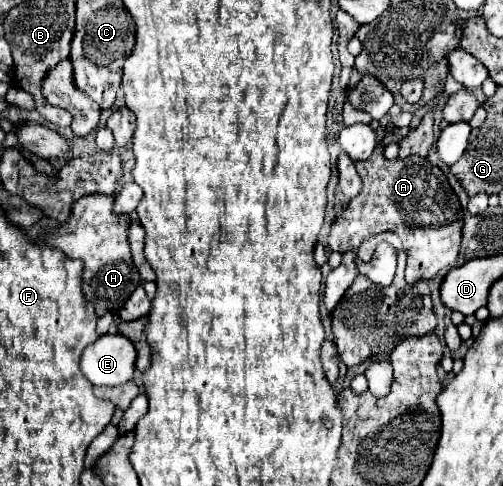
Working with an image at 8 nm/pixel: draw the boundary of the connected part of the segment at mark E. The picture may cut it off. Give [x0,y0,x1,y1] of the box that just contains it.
[81,333,137,387]

